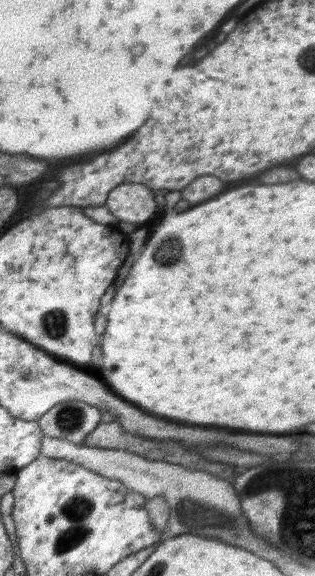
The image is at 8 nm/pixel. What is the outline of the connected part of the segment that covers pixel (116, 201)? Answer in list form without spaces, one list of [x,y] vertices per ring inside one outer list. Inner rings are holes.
[[[126,182],[110,190],[104,205],[119,220],[143,226],[156,212],[154,195],[154,191],[148,190],[142,184]]]

